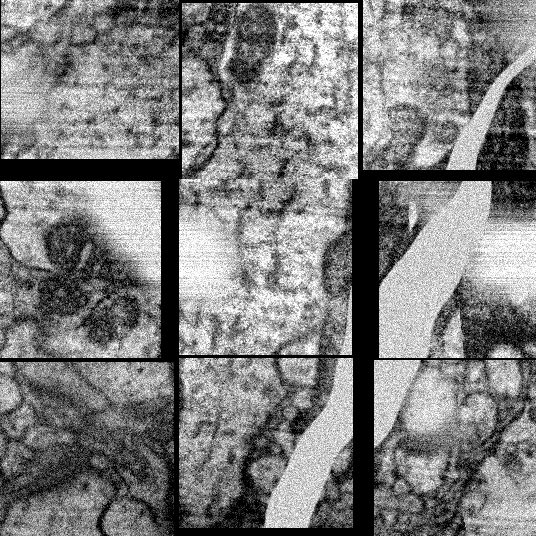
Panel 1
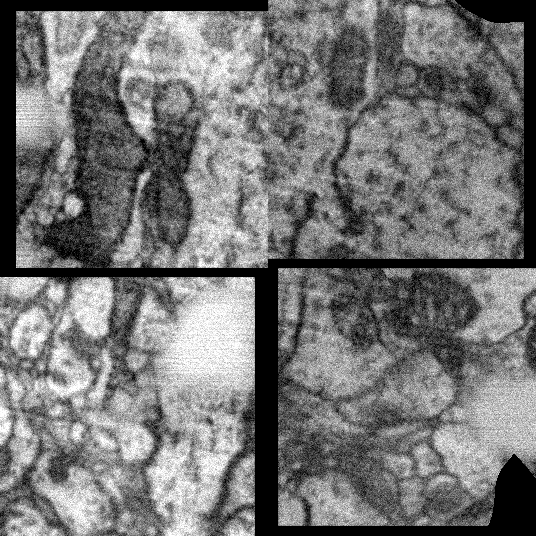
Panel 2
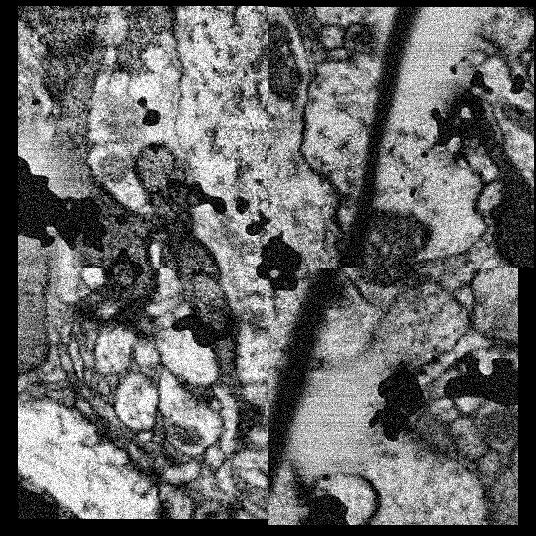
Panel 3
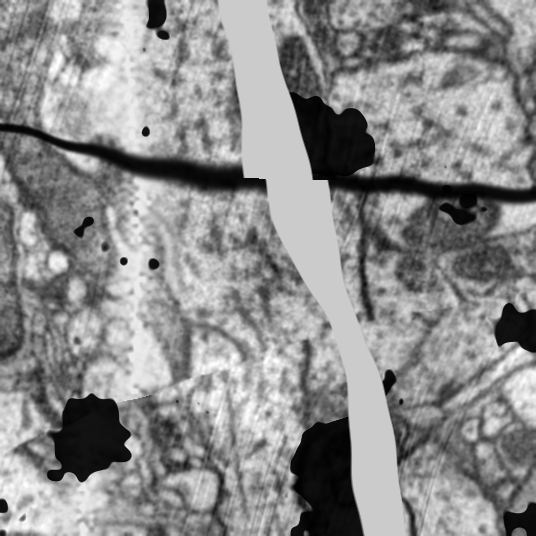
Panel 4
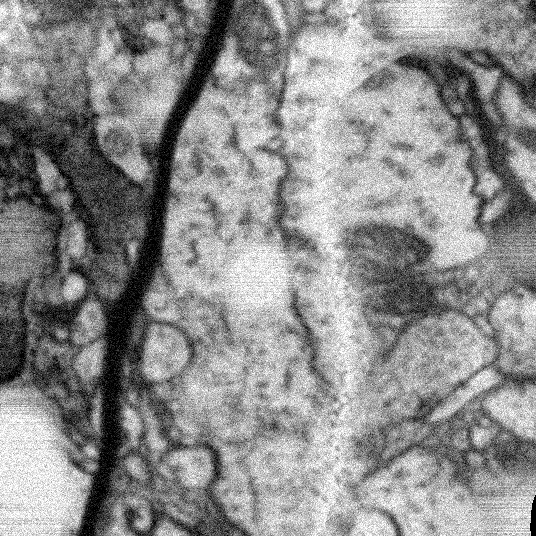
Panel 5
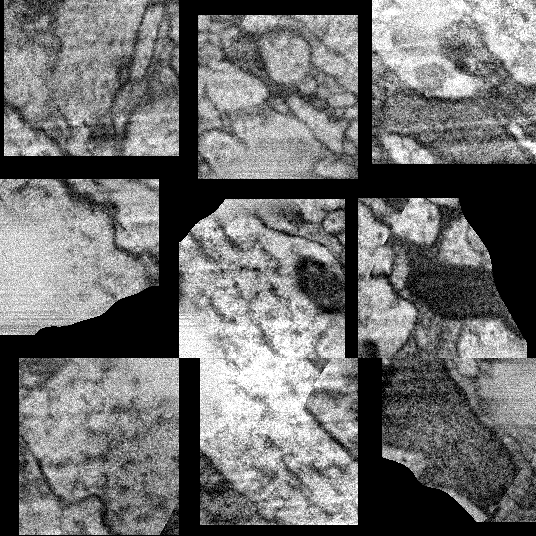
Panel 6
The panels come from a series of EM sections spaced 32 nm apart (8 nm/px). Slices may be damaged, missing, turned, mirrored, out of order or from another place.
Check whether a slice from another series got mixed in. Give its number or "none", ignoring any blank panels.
none

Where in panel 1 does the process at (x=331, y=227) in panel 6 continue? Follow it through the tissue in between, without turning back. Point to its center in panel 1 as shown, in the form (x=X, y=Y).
(x=195, y=37)

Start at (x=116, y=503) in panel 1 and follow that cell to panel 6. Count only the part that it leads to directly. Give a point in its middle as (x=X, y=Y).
(x=144, y=222)

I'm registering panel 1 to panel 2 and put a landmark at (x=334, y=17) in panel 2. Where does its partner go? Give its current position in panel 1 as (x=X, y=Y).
(x=283, y=7)

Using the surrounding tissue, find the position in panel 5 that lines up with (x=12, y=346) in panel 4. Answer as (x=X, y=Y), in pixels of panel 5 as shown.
(x=13, y=372)

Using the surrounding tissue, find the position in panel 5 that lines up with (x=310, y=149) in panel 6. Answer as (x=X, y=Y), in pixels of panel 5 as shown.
(x=132, y=445)

